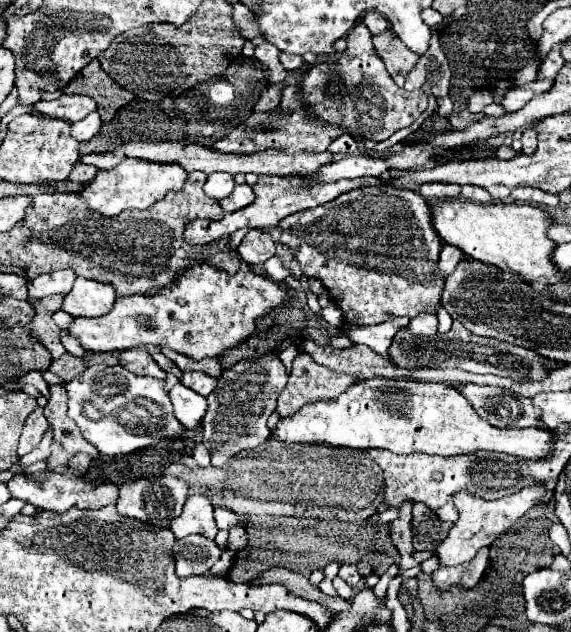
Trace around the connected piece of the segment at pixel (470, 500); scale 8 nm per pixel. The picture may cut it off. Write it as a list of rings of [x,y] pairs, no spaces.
[[[531,485],[513,495],[507,495],[503,499],[485,501],[467,491],[459,491],[455,495],[455,507],[459,509],[459,521],[451,527],[447,539],[437,547],[437,557],[439,557],[441,565],[451,567],[451,565],[471,561],[481,547],[485,547],[485,545],[489,547],[499,535],[503,535],[511,525],[515,525],[531,507],[535,507],[543,499],[543,493],[545,493],[543,485]]]

